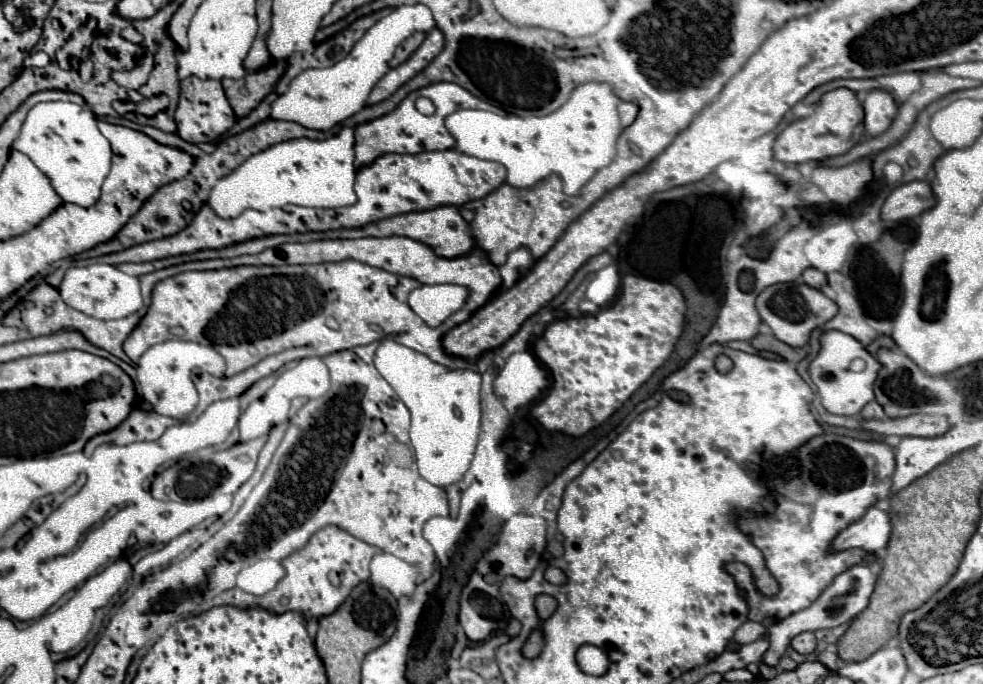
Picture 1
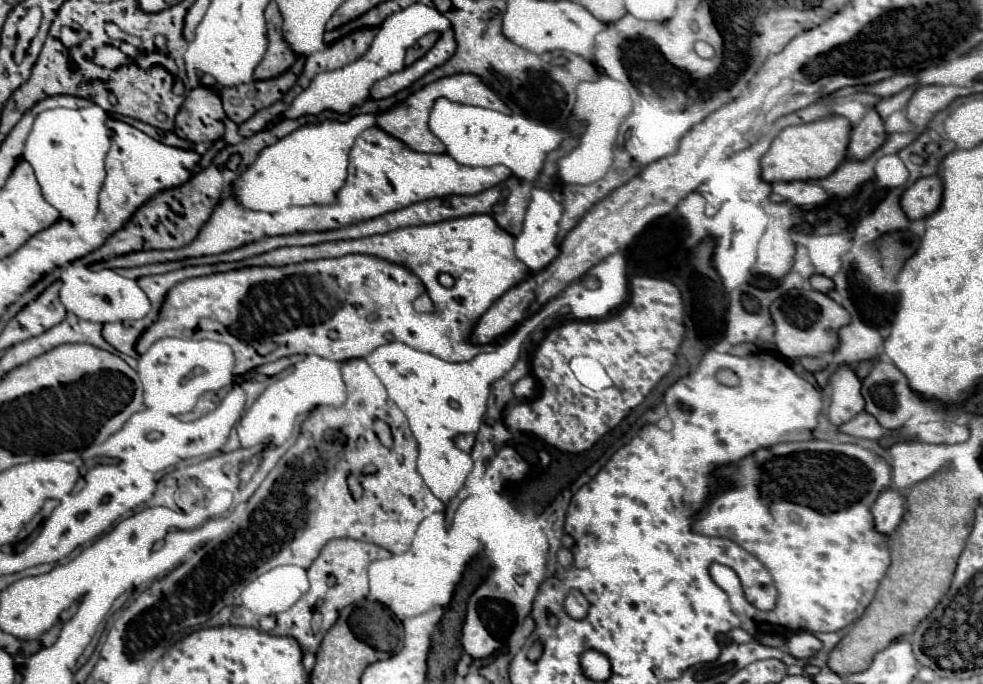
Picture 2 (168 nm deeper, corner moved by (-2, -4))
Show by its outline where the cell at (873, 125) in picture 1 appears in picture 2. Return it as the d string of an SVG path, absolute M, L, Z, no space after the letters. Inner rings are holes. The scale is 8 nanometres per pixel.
M869 107L865 117L851 131L849 145L847 145L847 159L855 159L855 161L867 159L885 143L885 139L887 139L887 133L885 133L883 121L877 115L877 111Z

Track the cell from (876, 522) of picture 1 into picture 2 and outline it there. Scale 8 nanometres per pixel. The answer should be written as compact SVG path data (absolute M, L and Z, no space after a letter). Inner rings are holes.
M887 489L879 495L879 499L875 501L871 511L875 517L877 531L883 535L891 535L903 517L905 497L897 489Z

